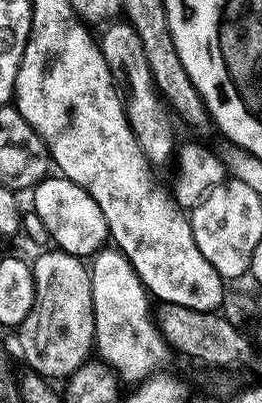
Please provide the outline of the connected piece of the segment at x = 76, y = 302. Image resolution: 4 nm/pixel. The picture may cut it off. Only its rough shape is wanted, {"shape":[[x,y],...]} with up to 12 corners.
{"shape":[[48,249],[17,327],[34,373],[66,380],[92,357],[93,274]]}

